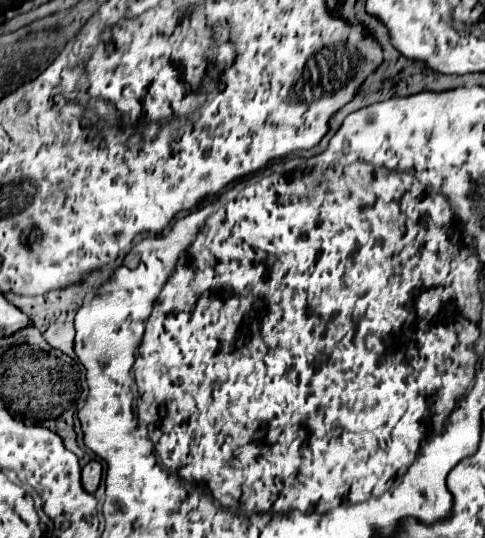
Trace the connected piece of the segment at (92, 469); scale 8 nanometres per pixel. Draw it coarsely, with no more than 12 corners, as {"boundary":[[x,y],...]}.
{"boundary":[[97,460],[83,468],[81,484],[89,494],[99,488],[103,468]]}

